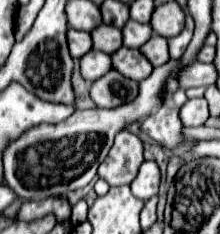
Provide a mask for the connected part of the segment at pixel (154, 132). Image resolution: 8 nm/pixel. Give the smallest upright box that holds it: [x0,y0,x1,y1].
[142,103,186,149]

